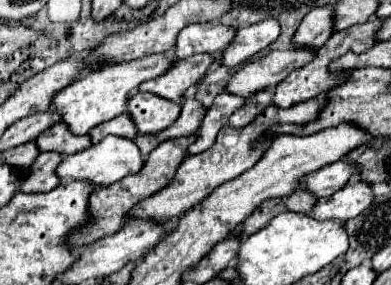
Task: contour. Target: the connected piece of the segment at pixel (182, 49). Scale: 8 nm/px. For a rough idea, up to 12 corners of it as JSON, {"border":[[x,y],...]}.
{"border":[[219,21],[187,25],[175,55],[219,53],[235,31]]}

